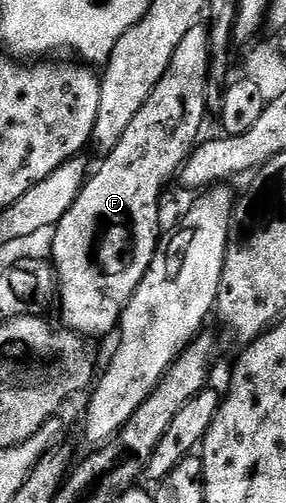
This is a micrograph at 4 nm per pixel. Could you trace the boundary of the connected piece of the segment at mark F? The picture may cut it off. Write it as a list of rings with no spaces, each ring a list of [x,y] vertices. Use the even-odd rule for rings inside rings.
[[[193,25],[181,39],[167,71],[159,83],[155,83],[155,91],[151,91],[139,115],[135,115],[127,131],[123,131],[123,139],[119,139],[119,143],[104,154],[105,162],[97,170],[92,170],[78,197],[52,230],[51,264],[57,274],[59,309],[61,305],[66,313],[64,324],[70,330],[80,330],[80,325],[94,325],[105,333],[112,329],[114,332],[120,326],[123,311],[135,295],[143,275],[147,275],[147,267],[151,267],[153,256],[159,251],[159,238],[162,236],[161,192],[168,187],[172,177],[174,180],[180,174],[185,160],[202,136],[201,124],[207,118],[205,92],[209,79],[210,41],[209,29],[203,25]]]

